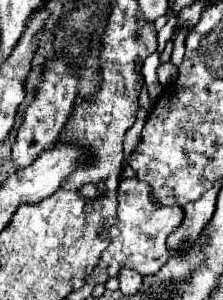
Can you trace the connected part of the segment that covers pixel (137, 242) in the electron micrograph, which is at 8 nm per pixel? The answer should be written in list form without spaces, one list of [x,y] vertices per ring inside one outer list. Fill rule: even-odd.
[[[127,178],[120,181],[117,189],[117,214],[119,236],[115,242],[105,250],[103,260],[97,264],[88,279],[89,284],[103,284],[111,276],[119,276],[121,268],[127,266],[131,270],[137,270],[141,276],[157,274],[159,268],[167,262],[167,258],[173,254],[165,248],[167,236],[181,224],[183,210],[181,206],[161,206],[155,204],[149,196],[151,188],[145,182],[139,182],[137,178]]]

